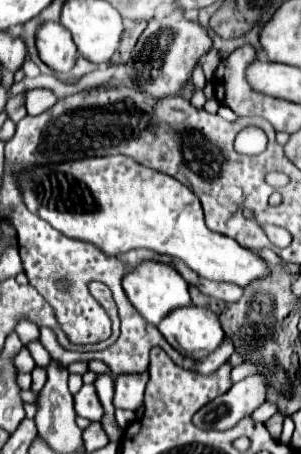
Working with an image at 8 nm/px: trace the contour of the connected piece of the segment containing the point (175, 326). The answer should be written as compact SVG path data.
M201 306L177 308L169 312L157 328L175 350L183 350L183 354L193 360L211 354L225 338L217 316Z

